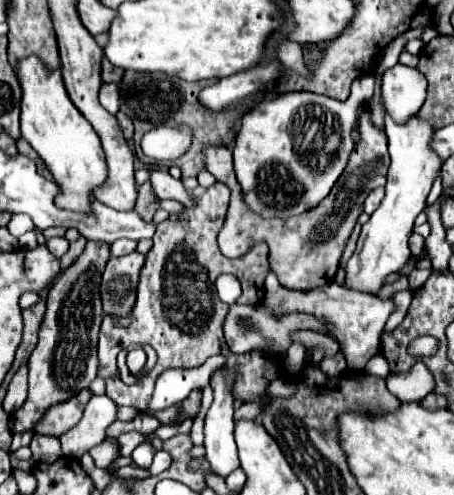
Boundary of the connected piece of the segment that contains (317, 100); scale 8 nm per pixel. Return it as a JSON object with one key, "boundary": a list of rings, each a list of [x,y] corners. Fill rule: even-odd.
{"boundary":[[[293,91],[283,93],[275,99],[261,101],[257,107],[253,107],[249,113],[243,115],[241,127],[235,137],[233,147],[233,163],[237,181],[241,183],[245,203],[251,207],[251,211],[263,215],[263,217],[293,217],[301,215],[309,207],[315,207],[321,199],[325,199],[343,173],[349,153],[353,151],[353,137],[351,131],[355,129],[359,117],[359,105],[353,105],[351,101],[337,101],[325,95],[317,95],[311,91]],[[313,105],[319,105],[321,109],[333,113],[341,125],[341,145],[335,151],[329,165],[323,169],[311,167],[309,161],[305,161],[305,153],[299,149],[299,139],[293,131],[293,123],[297,115],[309,115],[313,113]]]}

